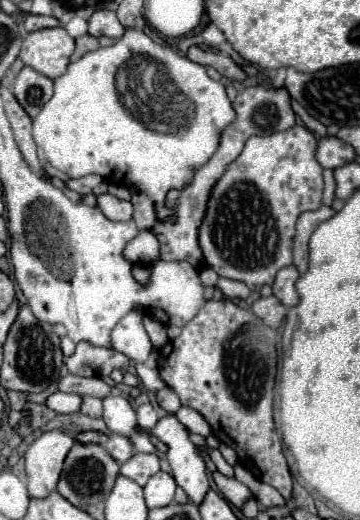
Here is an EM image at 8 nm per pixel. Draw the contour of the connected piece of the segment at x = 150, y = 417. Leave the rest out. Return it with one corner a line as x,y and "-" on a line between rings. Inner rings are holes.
147,402
147,404
141,404
141,406
137,408
137,424
139,424
141,428
153,430
155,424
157,424
157,420
159,420
159,416
157,416
155,408
153,408
149,402

